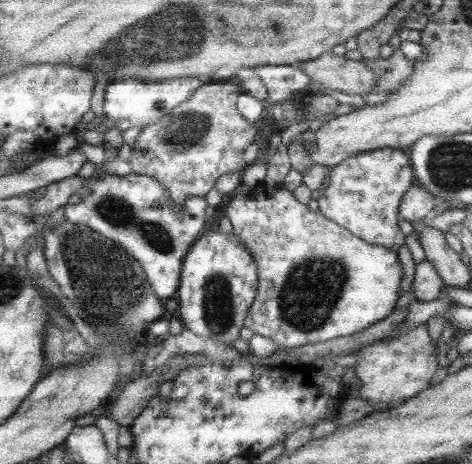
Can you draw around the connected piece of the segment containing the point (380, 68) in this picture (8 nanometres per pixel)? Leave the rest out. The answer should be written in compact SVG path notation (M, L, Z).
M399 49L394 50L389 58L363 59L363 63L375 73L375 86L369 88L369 94L363 98L364 104L369 105L387 100L389 92L397 90L407 82L414 68L414 62L411 62Z

